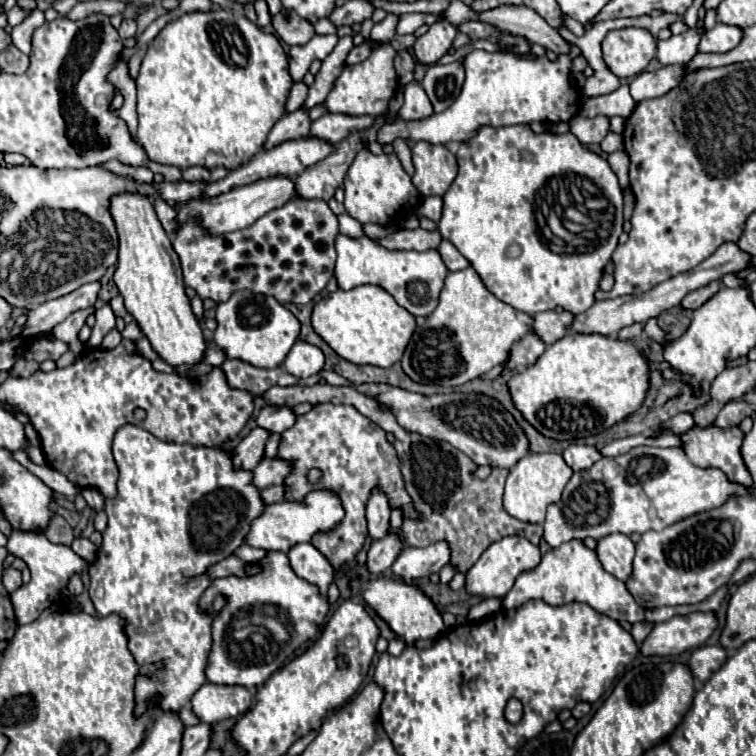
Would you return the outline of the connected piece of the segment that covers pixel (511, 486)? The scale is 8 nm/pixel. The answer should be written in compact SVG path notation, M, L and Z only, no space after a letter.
M527 454L523 456L509 472L507 484L505 484L505 496L503 504L505 510L523 522L535 522L543 524L545 522L545 510L549 504L561 500L561 492L565 484L571 480L573 470L565 464L565 460L559 454Z

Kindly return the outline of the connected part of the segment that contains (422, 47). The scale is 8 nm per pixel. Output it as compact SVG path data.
M441 22L429 26L429 32L419 36L415 42L415 60L423 66L437 64L447 54L453 40L455 40L455 28L451 24Z

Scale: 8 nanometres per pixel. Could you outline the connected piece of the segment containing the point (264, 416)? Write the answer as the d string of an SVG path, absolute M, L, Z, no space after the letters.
M265 406L261 412L259 412L259 418L257 418L257 426L263 426L271 432L277 432L281 434L283 430L291 428L293 422L297 420L295 412L291 406Z

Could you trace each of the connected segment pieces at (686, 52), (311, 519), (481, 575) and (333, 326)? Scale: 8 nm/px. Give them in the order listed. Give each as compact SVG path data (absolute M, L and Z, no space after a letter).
M691 28L679 36L671 36L669 40L661 40L657 44L657 58L661 64L683 64L689 62L697 54L697 44L705 28Z
M313 490L309 492L301 502L277 502L271 504L265 510L265 516L259 516L257 520L253 520L253 532L249 532L249 540L245 540L249 546L255 548L265 548L265 550L279 550L279 552L287 552L293 544L299 542L311 542L311 538L319 532L333 532L341 520L345 516L341 498L335 490Z
M507 536L505 540L499 540L497 544L491 544L481 558L477 560L477 564L473 564L467 572L467 592L473 596L485 596L485 598L503 598L515 584L517 576L523 572L529 572L533 568L537 568L541 562L541 550L539 546L531 544L529 540L521 538L521 536Z
M373 284L327 294L315 304L311 324L341 358L353 364L371 364L379 368L389 368L401 360L415 330L415 318L401 308L391 294Z

